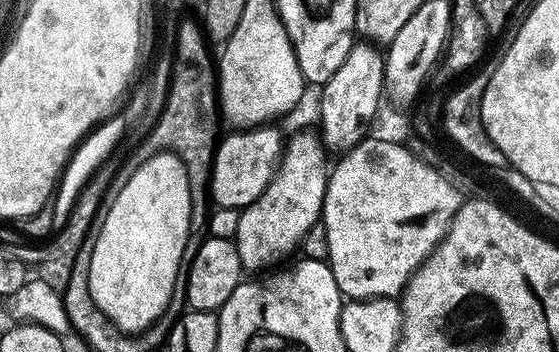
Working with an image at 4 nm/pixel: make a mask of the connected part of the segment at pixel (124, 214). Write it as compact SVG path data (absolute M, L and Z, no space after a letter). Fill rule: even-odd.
M172 153L169 156L162 156L160 160L157 160L154 156L153 162L147 163L145 169L137 166L132 172L133 175L122 184L121 191L114 196L113 203L110 204L109 211L105 214L105 219L103 219L104 214L100 219L99 229L96 231L96 234L98 233L97 239L95 239L95 234L91 242L91 249L89 250L89 291L93 296L93 302L113 321L114 326L129 334L148 329L153 322L156 322L161 317L161 314L168 307L173 289L175 288L176 276L179 274L179 268L186 261L185 249L189 246L189 229L193 226L193 215L195 215L192 188L189 183L187 168L185 167L184 160L179 155Z

